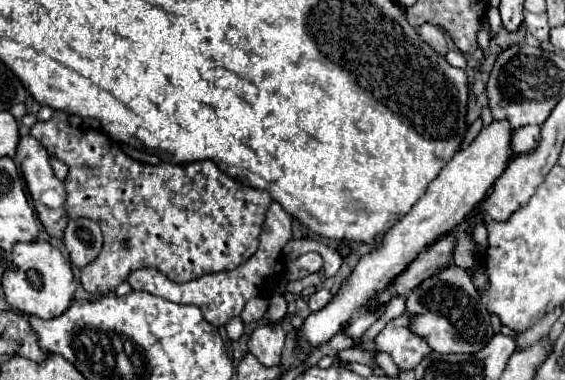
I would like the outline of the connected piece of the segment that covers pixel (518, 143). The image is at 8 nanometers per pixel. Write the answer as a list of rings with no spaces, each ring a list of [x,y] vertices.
[[[526,125],[514,131],[514,139],[512,139],[512,149],[516,153],[528,153],[538,145],[540,139],[540,127],[538,125]]]

